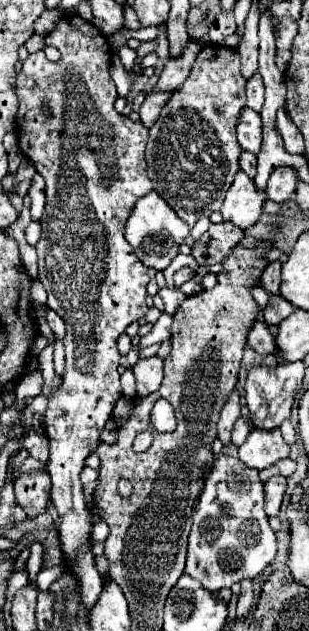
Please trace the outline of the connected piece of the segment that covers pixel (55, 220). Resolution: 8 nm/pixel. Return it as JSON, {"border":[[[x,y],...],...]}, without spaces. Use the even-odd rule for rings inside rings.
{"border":[[[64,16],[52,32],[44,36],[46,46],[54,46],[60,52],[60,60],[50,62],[44,50],[28,56],[16,78],[16,94],[20,100],[16,124],[20,150],[30,156],[36,172],[46,180],[46,210],[40,218],[42,236],[36,244],[38,252],[38,280],[48,292],[48,306],[60,314],[66,322],[66,372],[58,390],[48,398],[46,410],[46,436],[50,440],[48,474],[52,478],[50,498],[58,510],[58,538],[64,554],[64,564],[76,576],[80,588],[80,606],[88,614],[92,604],[96,604],[100,592],[104,590],[104,578],[96,570],[92,552],[92,512],[88,508],[80,470],[88,454],[100,444],[100,432],[108,422],[116,400],[122,396],[120,374],[118,374],[118,346],[116,340],[132,322],[144,318],[146,306],[146,284],[148,274],[144,264],[140,264],[132,246],[124,238],[126,220],[134,204],[152,192],[152,182],[146,176],[144,146],[148,142],[148,128],[142,122],[132,122],[114,110],[118,98],[116,86],[110,78],[110,58],[112,48],[104,34],[80,16]],[[42,102],[52,110],[50,118],[42,114]]]}

